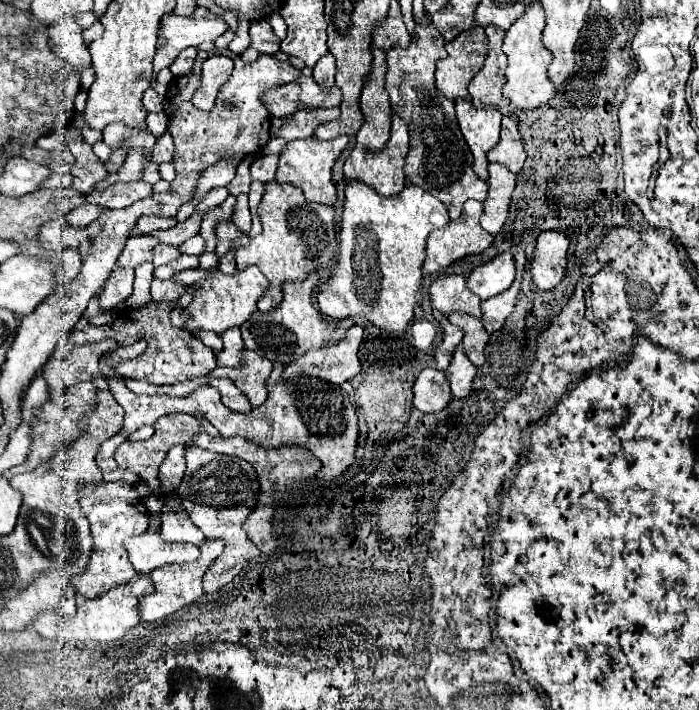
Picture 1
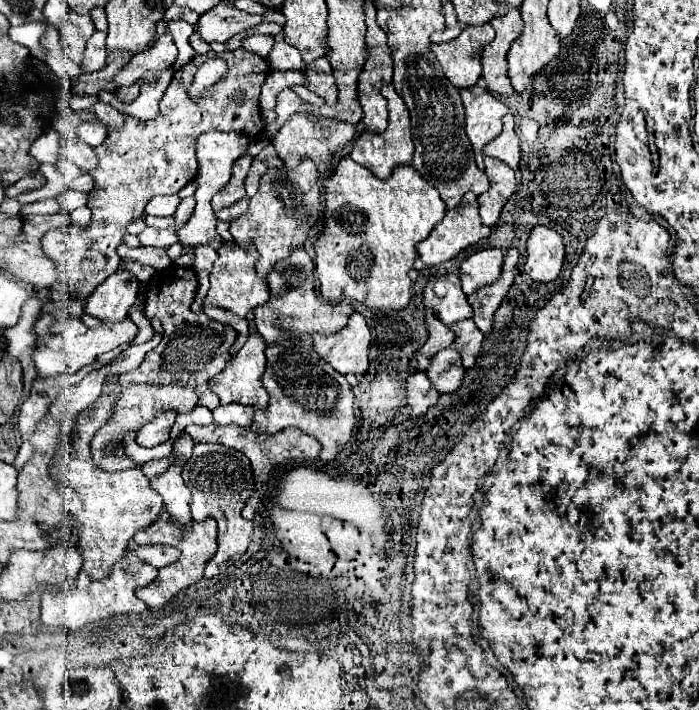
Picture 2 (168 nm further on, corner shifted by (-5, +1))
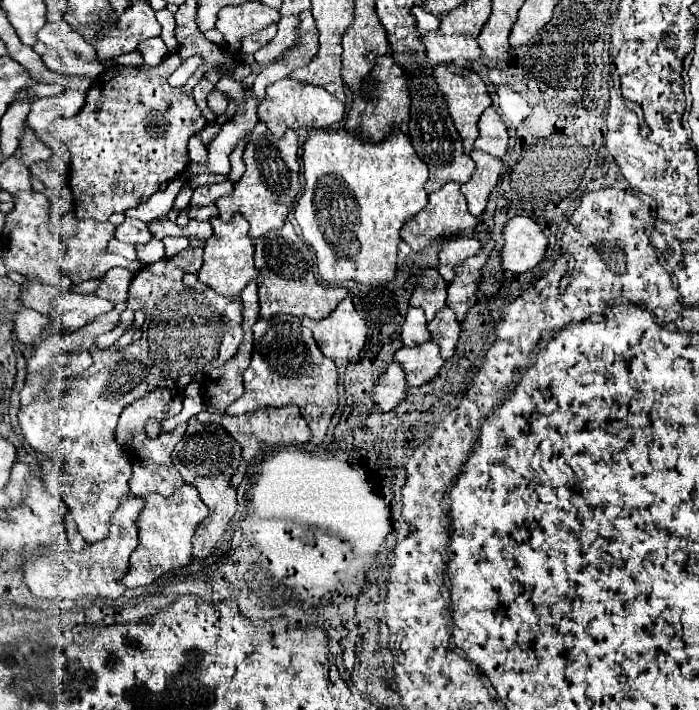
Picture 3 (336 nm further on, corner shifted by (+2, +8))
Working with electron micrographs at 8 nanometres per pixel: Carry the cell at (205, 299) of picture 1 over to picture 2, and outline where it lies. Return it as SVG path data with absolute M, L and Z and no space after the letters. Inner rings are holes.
M223 243L219 249L219 259L215 261L213 269L211 269L211 289L207 293L207 297L203 299L203 305L217 305L223 307L235 315L245 317L247 311L267 303L269 299L269 287L267 283L257 275L255 263L257 263L257 251L253 245L237 245L237 243Z

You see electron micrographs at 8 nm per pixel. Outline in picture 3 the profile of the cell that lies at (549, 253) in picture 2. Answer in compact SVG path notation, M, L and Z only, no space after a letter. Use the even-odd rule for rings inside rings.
M512 218L504 228L504 242L502 264L514 274L528 272L546 258L548 238L532 218Z

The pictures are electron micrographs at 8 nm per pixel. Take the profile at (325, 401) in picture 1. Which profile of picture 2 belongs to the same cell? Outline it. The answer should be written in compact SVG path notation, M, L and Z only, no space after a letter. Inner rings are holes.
M303 335L297 339L287 339L279 343L269 343L265 349L267 365L265 365L265 391L269 395L269 403L265 409L255 407L233 407L219 405L213 411L213 417L219 425L237 423L241 427L253 427L255 431L271 431L285 427L297 427L307 435L315 435L321 443L319 455L322 461L333 461L343 445L351 439L351 431L355 425L353 415L353 391L347 379L337 373L327 361L319 359L313 349L311 335Z

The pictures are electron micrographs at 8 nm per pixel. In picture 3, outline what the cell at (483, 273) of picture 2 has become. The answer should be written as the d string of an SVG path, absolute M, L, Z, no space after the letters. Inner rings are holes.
M454 238L448 240L442 248L440 248L440 266L438 272L440 276L444 276L444 280L452 280L456 264L464 262L470 256L476 256L476 252L480 252L482 242L476 238Z

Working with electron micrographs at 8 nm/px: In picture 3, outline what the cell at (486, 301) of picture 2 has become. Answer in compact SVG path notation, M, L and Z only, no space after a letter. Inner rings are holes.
M488 240L476 256L456 266L456 276L448 284L448 308L456 312L456 318L460 322L466 320L468 310L476 304L476 294L482 282L482 270L490 252L494 250L494 244L494 240Z

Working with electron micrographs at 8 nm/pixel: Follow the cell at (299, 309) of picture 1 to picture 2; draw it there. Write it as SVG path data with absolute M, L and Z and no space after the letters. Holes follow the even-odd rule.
M299 247L291 251L287 259L279 259L273 271L267 275L271 297L265 305L259 305L255 309L255 327L267 343L281 341L291 335L307 335L307 333L329 335L347 325L347 319L353 313L353 305L351 303L329 305L321 297L317 297L313 273L315 273L313 259L307 255L305 249Z

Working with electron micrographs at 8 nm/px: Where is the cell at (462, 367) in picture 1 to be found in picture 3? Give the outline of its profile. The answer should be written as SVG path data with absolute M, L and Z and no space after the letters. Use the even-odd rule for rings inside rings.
M434 340L418 344L414 348L400 348L396 352L396 360L402 364L410 386L422 386L430 382L438 376L440 368L446 362L440 356L440 346Z

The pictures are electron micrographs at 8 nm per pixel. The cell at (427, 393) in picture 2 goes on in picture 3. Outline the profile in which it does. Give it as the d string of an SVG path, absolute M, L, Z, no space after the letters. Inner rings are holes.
M392 362L384 376L380 378L378 386L374 386L374 390L370 392L372 398L376 400L376 404L382 406L382 410L394 410L408 394L408 382L406 382L406 376L400 368L400 364Z

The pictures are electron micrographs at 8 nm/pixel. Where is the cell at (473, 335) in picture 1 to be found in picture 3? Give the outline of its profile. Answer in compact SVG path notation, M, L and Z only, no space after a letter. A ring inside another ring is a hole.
M444 308L436 314L436 318L428 324L432 340L440 344L440 354L448 360L456 352L456 344L460 340L462 326L456 320L456 314L450 308Z

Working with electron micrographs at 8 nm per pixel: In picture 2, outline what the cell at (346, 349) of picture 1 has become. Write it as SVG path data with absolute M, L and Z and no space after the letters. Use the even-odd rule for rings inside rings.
M353 311L349 323L333 335L313 335L313 345L319 357L327 359L341 375L363 373L369 365L371 333L365 319Z

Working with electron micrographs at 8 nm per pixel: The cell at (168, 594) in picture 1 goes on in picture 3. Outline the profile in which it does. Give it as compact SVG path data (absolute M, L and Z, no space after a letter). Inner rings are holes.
M188 484L182 486L170 498L164 498L160 494L148 494L144 498L144 508L136 520L140 544L130 558L130 572L124 576L122 584L126 588L148 586L162 574L190 564L192 562L192 536L198 524L202 524L206 516L208 516L208 508L202 504L196 488Z

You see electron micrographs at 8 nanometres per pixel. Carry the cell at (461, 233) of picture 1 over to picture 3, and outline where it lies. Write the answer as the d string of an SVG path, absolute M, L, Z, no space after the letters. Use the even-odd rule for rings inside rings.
M448 182L448 184L444 184L444 188L442 188L440 192L432 192L432 194L430 194L428 206L426 206L418 216L414 216L412 220L408 220L408 222L404 224L400 236L402 236L402 240L404 240L406 244L410 244L412 250L418 252L418 250L430 246L430 244L436 242L436 240L450 238L450 236L456 234L456 232L474 228L476 224L478 224L478 220L476 220L476 216L472 216L472 214L468 212L466 198L464 198L464 194L460 192L460 186L458 186L456 182Z

